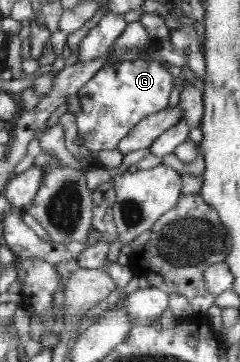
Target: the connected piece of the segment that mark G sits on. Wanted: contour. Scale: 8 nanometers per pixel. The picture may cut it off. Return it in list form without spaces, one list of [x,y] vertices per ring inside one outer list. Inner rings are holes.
[[[138,57],[131,62],[105,65],[76,94],[80,102],[80,110],[75,114],[77,136],[84,140],[80,148],[93,158],[100,150],[116,150],[121,140],[141,120],[168,107],[172,88],[174,77],[160,60]]]

